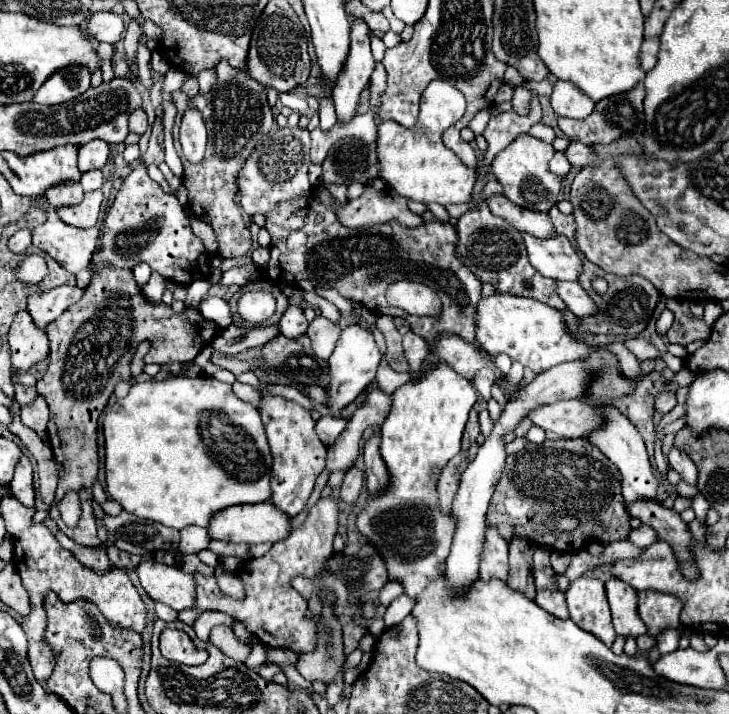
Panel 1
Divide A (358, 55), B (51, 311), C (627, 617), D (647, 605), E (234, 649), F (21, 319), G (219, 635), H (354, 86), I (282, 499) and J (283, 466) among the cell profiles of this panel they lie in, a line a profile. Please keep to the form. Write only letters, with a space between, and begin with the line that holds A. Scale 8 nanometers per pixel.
A H
B
C
D
E G
F
I J

